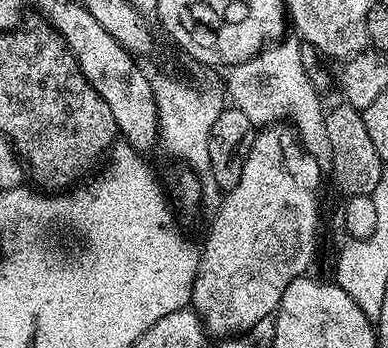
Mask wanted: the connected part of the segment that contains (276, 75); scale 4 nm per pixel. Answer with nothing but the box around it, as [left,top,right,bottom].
[225,37,332,165]

